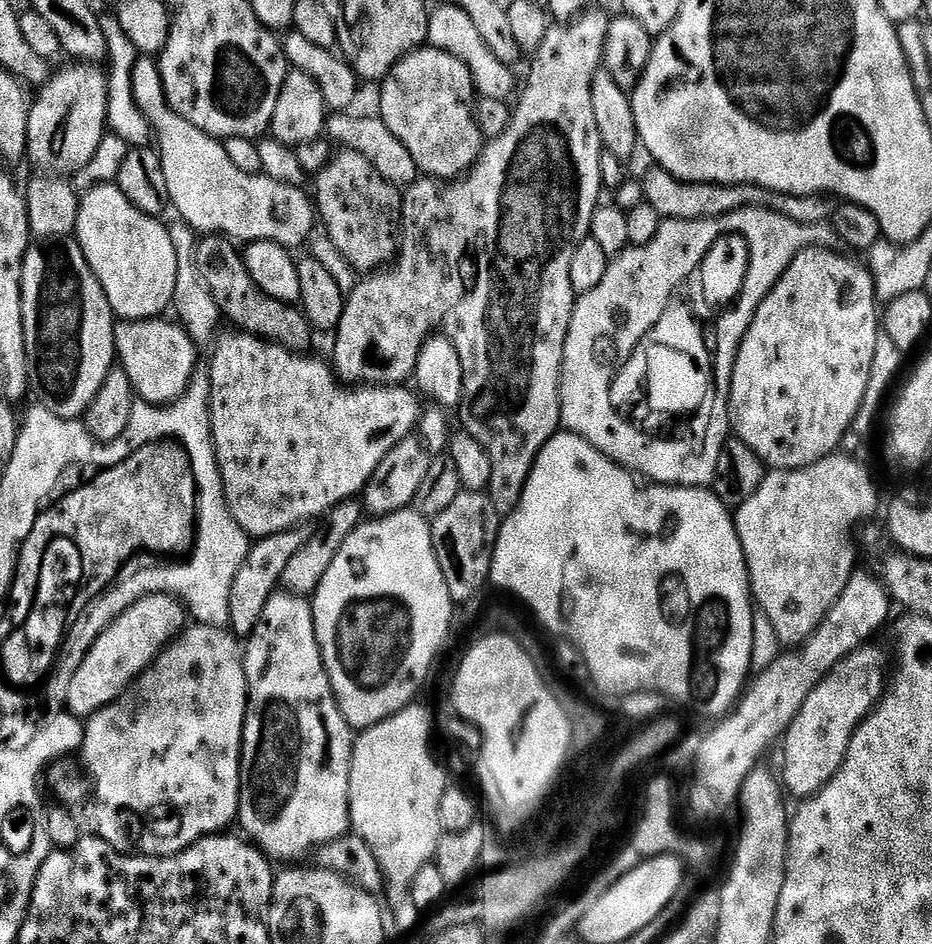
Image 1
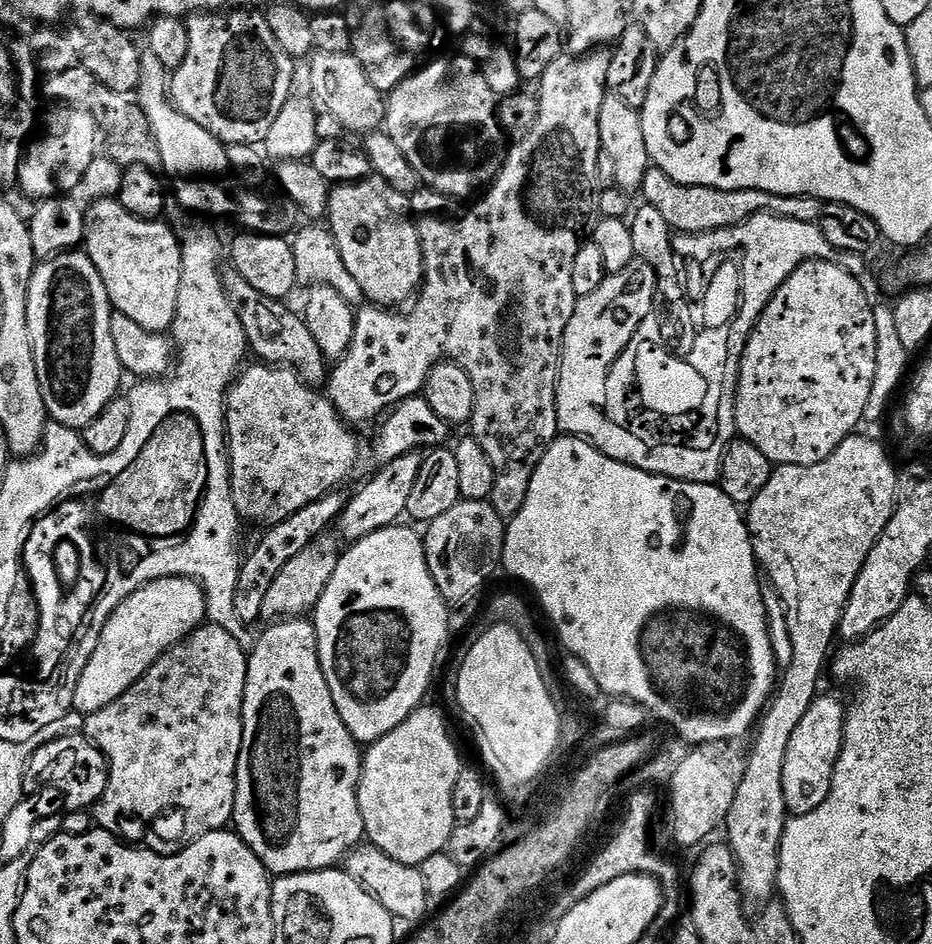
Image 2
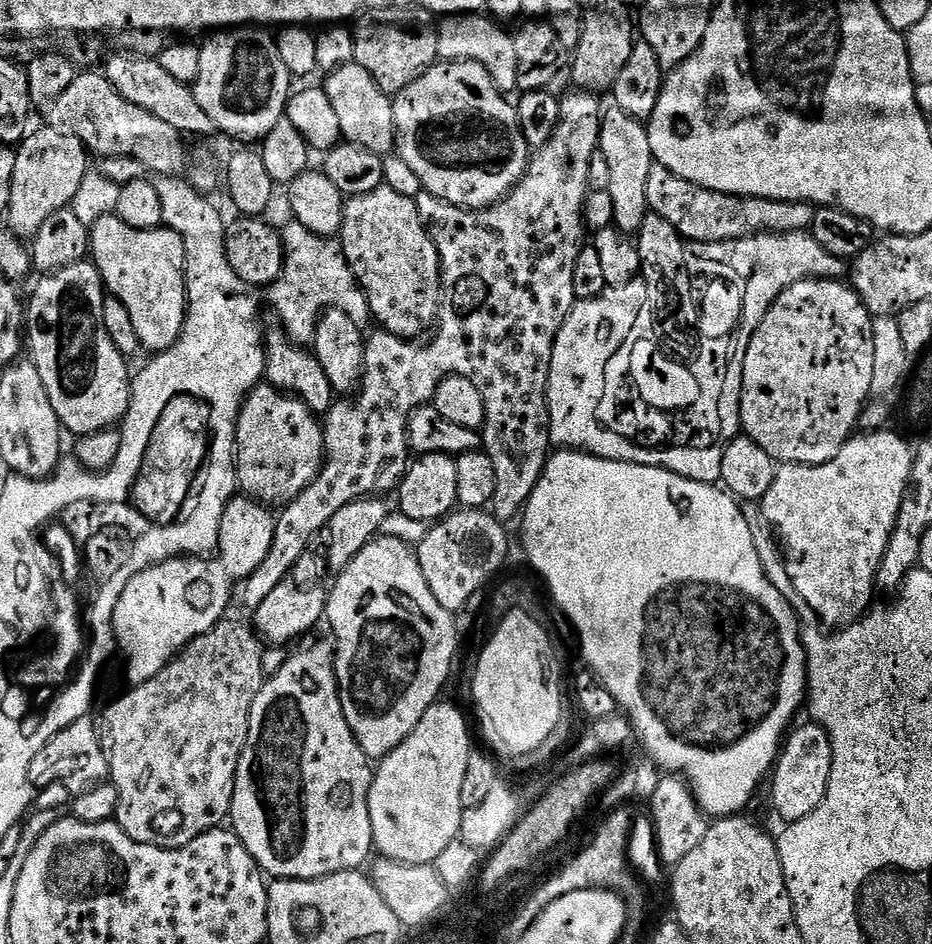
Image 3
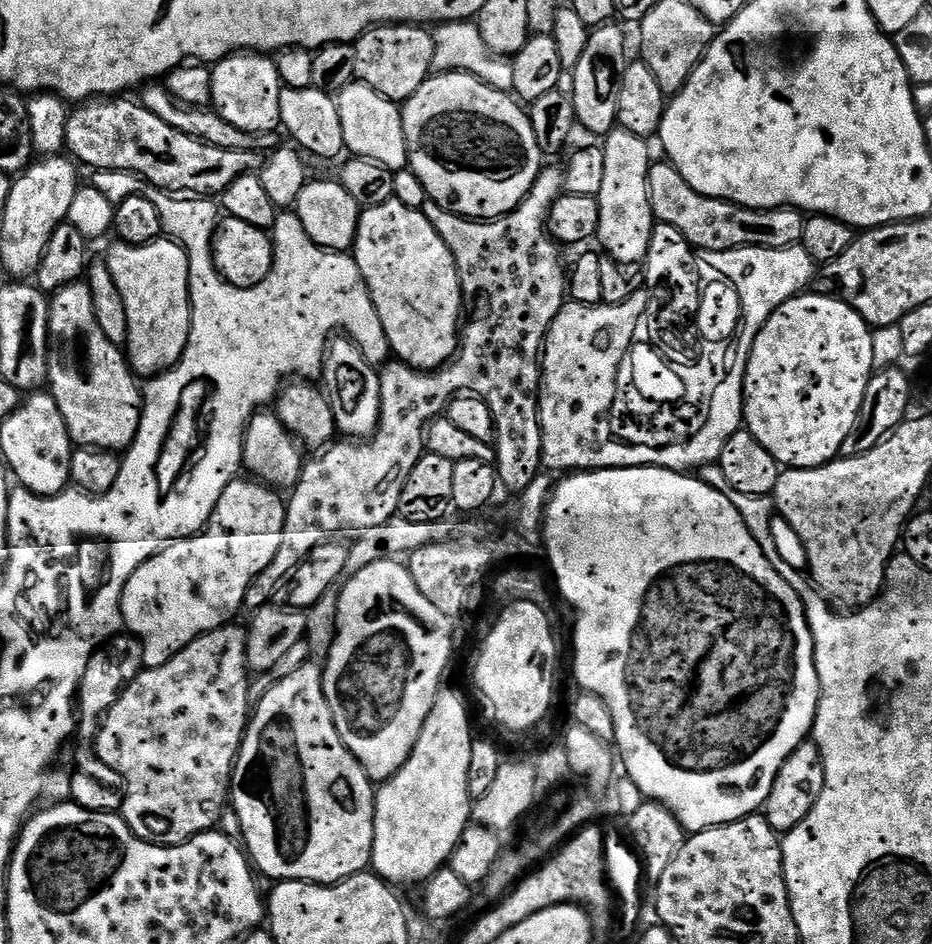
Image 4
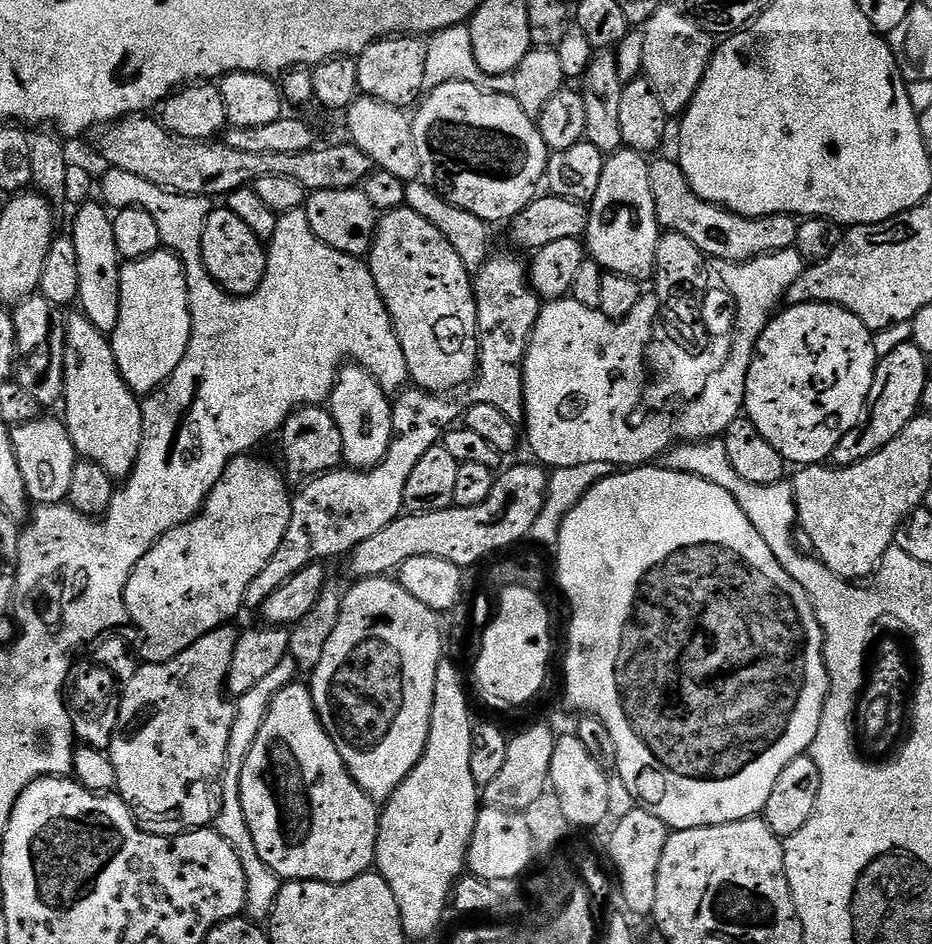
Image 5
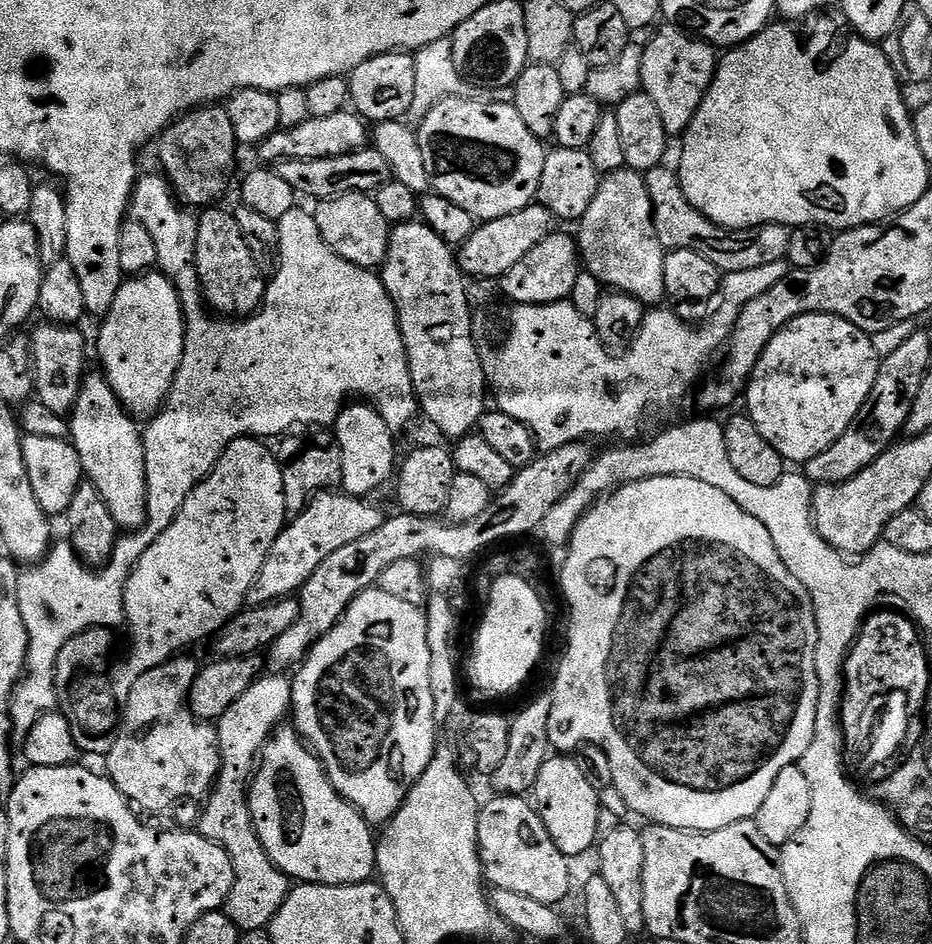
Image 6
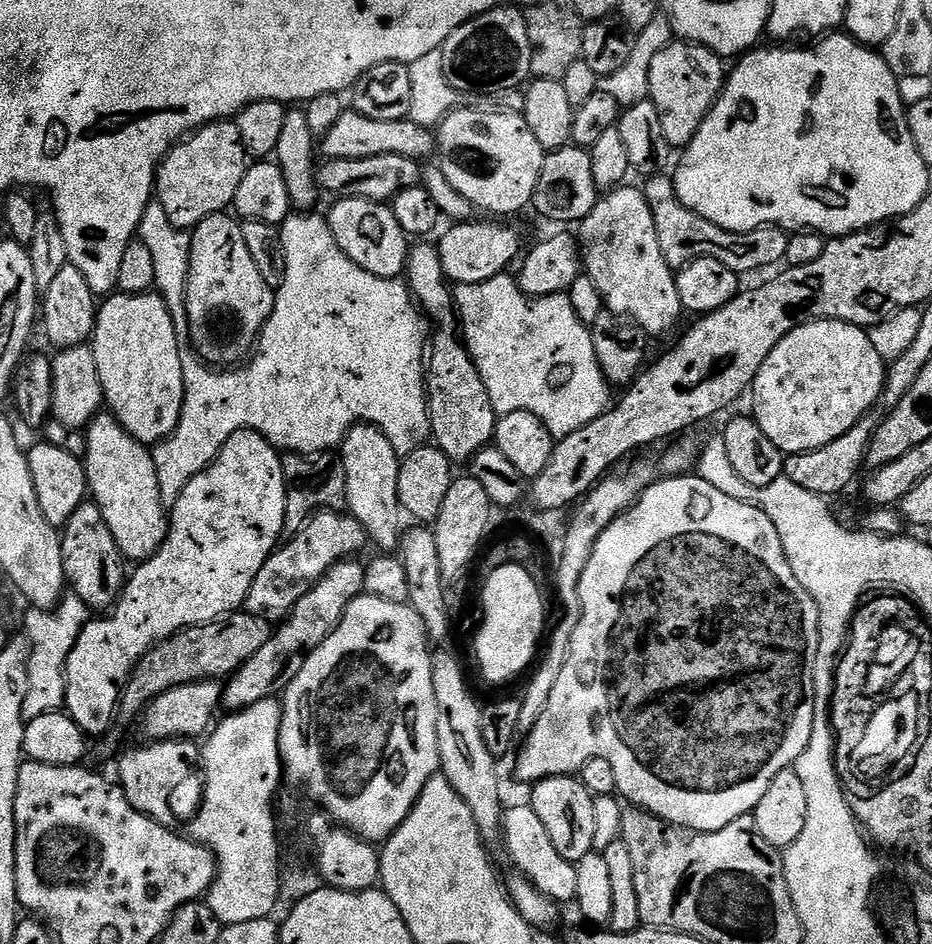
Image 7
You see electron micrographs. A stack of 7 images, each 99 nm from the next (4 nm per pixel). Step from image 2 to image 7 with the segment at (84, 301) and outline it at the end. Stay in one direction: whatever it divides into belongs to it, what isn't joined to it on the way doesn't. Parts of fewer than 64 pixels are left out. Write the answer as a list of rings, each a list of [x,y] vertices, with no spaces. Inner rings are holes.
[[[111,414],[95,416],[86,429],[84,469],[91,499],[102,510],[121,557],[128,562],[149,560],[168,537],[170,516],[158,486],[151,451],[138,443]]]

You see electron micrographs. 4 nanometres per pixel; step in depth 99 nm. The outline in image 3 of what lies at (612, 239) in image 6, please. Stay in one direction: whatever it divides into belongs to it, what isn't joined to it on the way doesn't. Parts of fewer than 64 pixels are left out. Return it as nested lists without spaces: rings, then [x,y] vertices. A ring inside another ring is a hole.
[[[609,107],[600,121],[600,147],[598,151],[610,165],[610,202],[614,202],[613,225],[625,234],[640,231],[645,216],[649,215],[646,202],[646,178],[650,178],[653,164],[647,127],[641,121],[630,118],[621,108]]]

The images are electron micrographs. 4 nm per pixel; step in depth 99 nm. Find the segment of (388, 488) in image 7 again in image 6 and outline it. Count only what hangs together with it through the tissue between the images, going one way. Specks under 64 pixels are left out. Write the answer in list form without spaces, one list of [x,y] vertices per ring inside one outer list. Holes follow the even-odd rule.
[[[352,402],[345,406],[336,419],[334,435],[342,450],[342,488],[347,495],[372,498],[388,479],[388,483],[393,479],[398,468],[397,437],[371,404]]]

